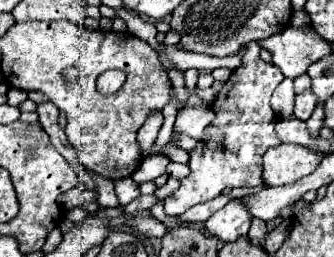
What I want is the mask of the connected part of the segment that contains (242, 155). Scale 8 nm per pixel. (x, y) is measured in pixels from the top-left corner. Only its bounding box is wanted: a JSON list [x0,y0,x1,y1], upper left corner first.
[164,42,284,216]

